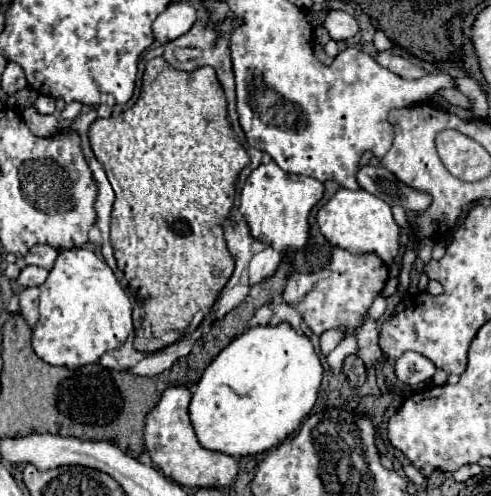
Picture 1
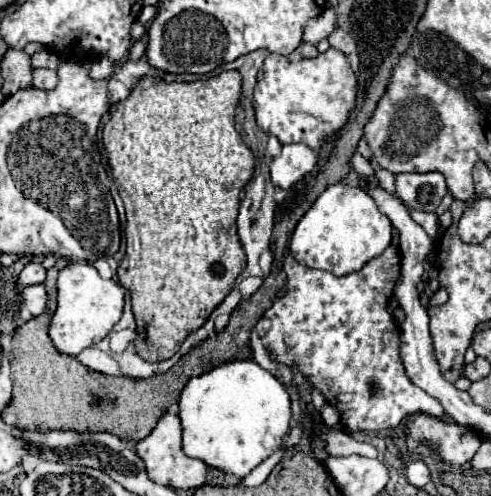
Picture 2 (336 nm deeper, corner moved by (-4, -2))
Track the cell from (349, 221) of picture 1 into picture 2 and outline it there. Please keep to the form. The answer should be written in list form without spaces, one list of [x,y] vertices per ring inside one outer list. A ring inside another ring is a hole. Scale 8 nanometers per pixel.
[[[334,184],[328,186],[302,216],[296,230],[290,236],[290,256],[306,266],[332,272],[334,276],[346,276],[360,270],[368,260],[380,256],[392,240],[392,224],[378,210],[374,198],[362,186]]]

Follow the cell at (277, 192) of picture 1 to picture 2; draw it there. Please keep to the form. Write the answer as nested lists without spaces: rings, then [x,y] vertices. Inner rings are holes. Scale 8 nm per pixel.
[[[284,144],[282,152],[270,162],[272,184],[288,190],[314,168],[314,152],[306,144]]]

